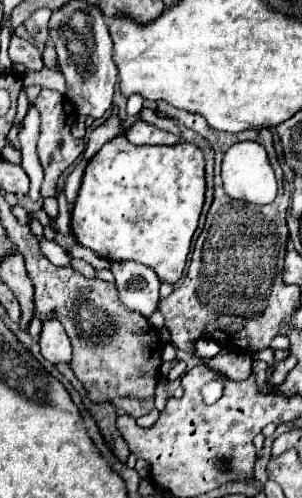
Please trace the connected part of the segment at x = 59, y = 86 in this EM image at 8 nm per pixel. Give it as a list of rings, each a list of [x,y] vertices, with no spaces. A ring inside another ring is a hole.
[[[42,68],[40,72],[26,72],[23,76],[23,88],[30,86],[30,84],[38,84],[42,88],[52,88],[62,92],[62,96],[66,96],[66,82],[64,76],[60,74],[59,69],[56,68]]]

